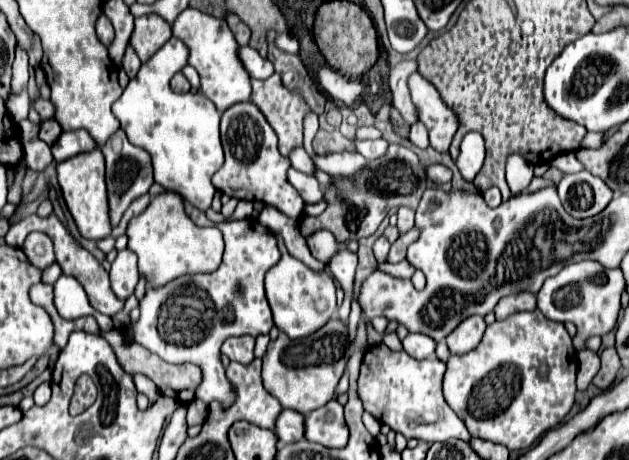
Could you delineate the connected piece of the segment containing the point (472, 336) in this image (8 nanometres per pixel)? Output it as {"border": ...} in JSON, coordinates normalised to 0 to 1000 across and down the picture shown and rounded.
{"border":[[[747,687],[738,696],[738,704],[731,704],[731,713],[722,713],[709,730],[709,748],[712,748],[719,770],[741,770],[763,748],[769,717],[773,717],[769,691],[766,687]]]}

